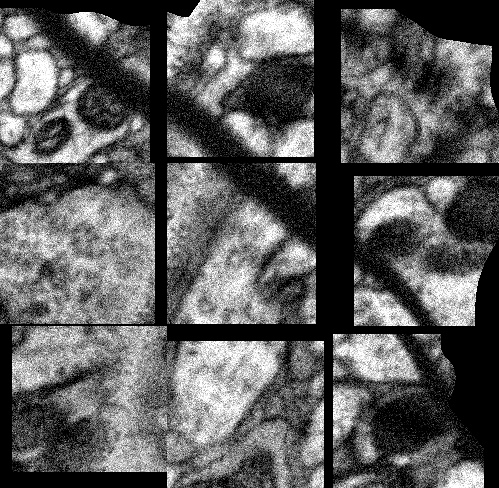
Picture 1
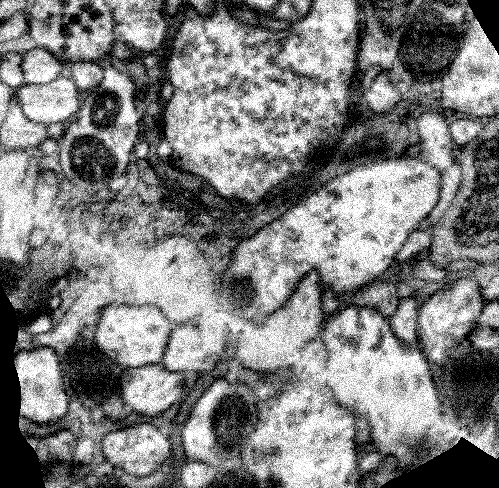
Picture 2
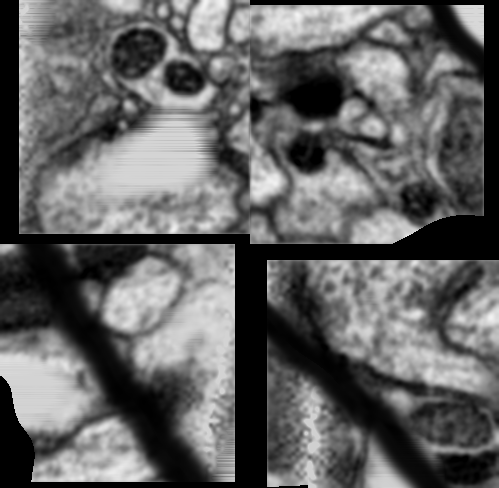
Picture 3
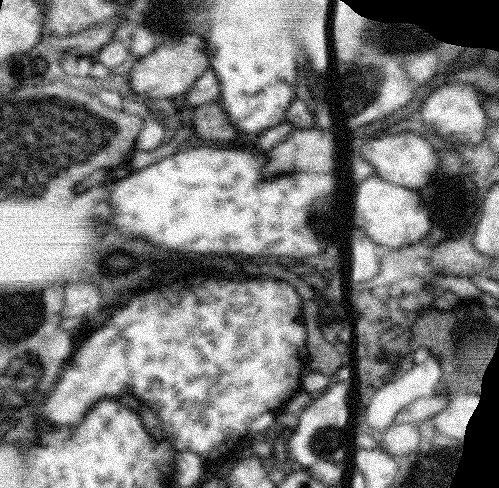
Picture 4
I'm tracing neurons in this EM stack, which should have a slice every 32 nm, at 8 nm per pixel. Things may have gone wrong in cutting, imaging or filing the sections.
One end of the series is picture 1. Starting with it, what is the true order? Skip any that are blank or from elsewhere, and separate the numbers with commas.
1, 2, 3, 4

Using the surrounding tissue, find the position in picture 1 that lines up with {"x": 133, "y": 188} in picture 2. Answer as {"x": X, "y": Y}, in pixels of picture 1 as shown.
{"x": 143, "y": 137}

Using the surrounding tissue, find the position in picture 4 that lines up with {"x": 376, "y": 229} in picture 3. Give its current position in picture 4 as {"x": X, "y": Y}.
{"x": 14, "y": 23}

